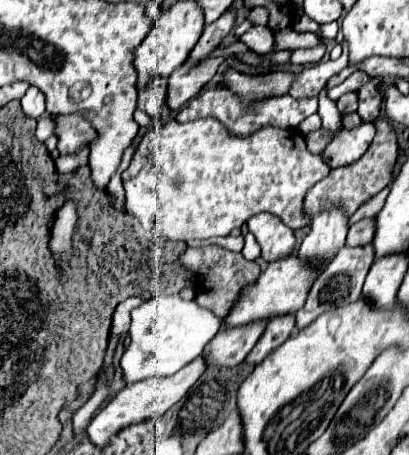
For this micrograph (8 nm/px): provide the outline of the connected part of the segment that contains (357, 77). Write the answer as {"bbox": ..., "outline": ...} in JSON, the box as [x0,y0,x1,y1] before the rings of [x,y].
{"bbox":[328,71,370,101],"outline":[[[354,71],[346,81],[342,81],[338,87],[334,87],[334,89],[330,89],[328,91],[328,97],[332,99],[332,101],[336,101],[340,95],[344,95],[344,93],[348,93],[348,91],[358,91],[362,85],[366,85],[370,81],[370,75],[366,75],[364,71]]]}

